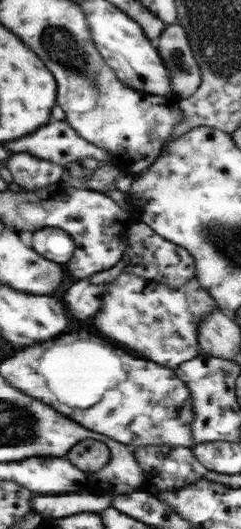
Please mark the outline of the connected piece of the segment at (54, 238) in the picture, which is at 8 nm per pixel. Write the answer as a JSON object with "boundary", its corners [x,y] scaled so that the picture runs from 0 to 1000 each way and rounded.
{"boundary":[[[224,429],[141,435],[124,448],[124,467],[224,497],[274,497],[299,490],[315,461],[299,446]]]}

